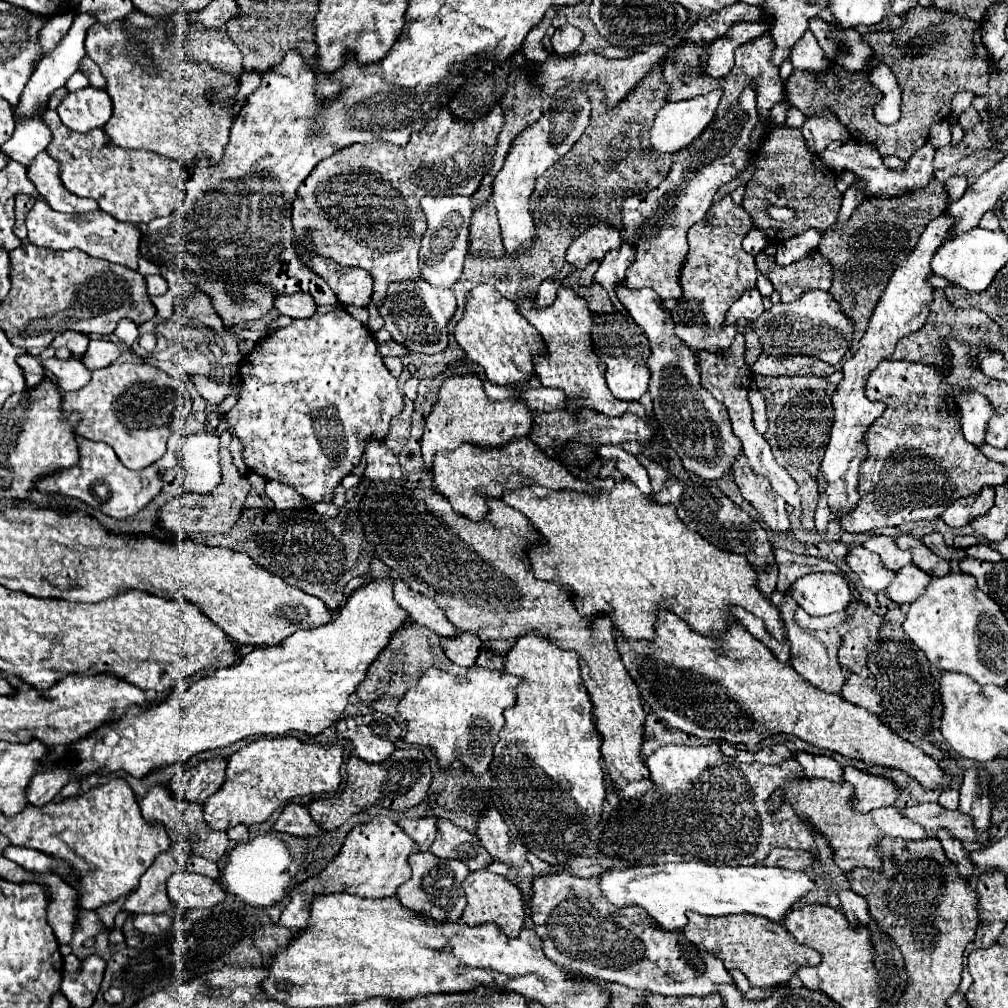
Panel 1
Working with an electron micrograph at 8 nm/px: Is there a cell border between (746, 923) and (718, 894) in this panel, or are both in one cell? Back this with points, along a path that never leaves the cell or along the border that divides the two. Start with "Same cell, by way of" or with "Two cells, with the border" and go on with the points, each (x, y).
Two cells, with the border (681, 932), (688, 922), (688, 911), (712, 917), (751, 913), (773, 921)

